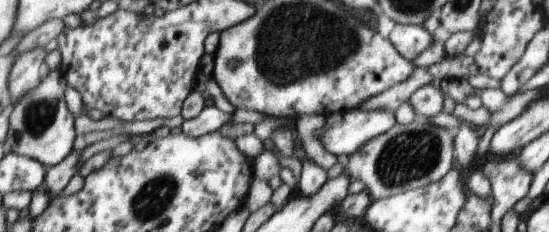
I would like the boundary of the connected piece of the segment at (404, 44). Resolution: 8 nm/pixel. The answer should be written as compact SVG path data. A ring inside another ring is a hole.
M395 24L387 40L406 61L412 61L426 50L433 38L423 27Z

